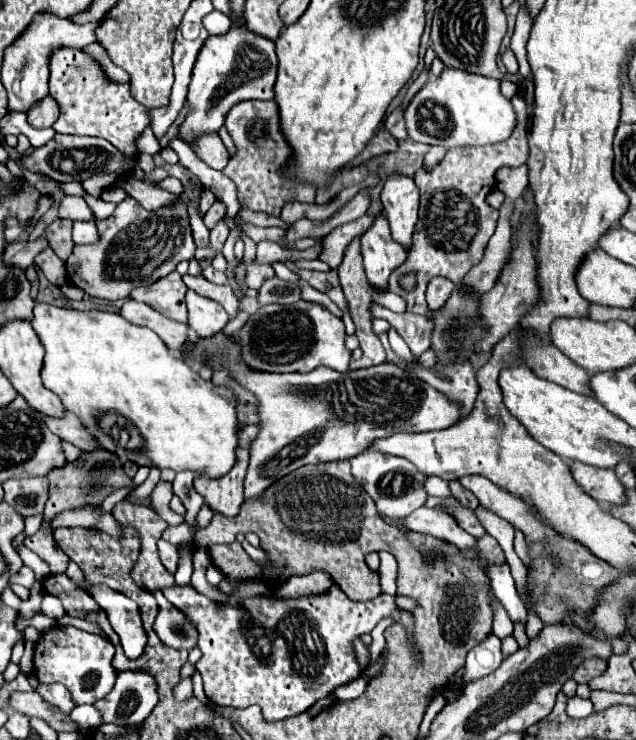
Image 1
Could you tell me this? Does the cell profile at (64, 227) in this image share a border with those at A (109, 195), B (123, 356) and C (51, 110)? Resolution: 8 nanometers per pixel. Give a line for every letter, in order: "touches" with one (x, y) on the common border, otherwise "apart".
A: apart
B: apart
C: apart

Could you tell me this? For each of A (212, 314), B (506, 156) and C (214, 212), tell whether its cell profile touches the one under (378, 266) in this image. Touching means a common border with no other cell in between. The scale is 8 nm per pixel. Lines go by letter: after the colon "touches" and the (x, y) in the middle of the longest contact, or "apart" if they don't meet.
A: apart
B: touches (397, 268)
C: apart

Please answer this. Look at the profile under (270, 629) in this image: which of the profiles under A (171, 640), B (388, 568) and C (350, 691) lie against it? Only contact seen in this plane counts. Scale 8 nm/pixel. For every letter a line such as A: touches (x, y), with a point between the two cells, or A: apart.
A: touches (183, 614)
B: touches (388, 594)
C: touches (345, 684)

